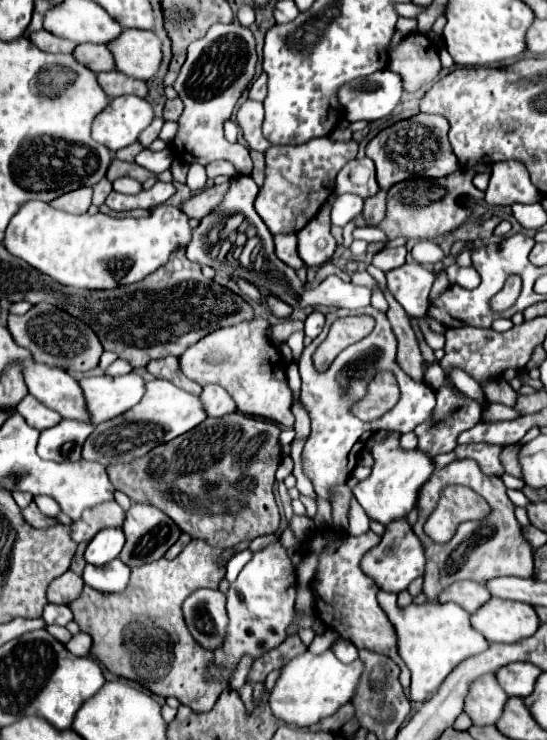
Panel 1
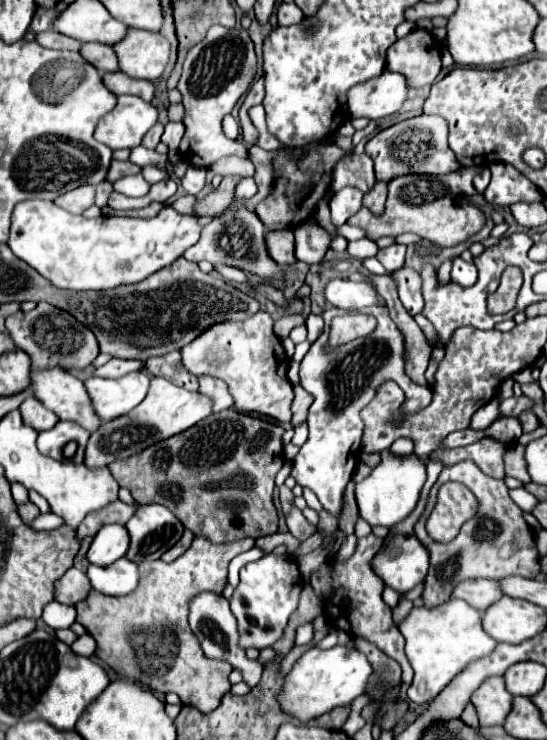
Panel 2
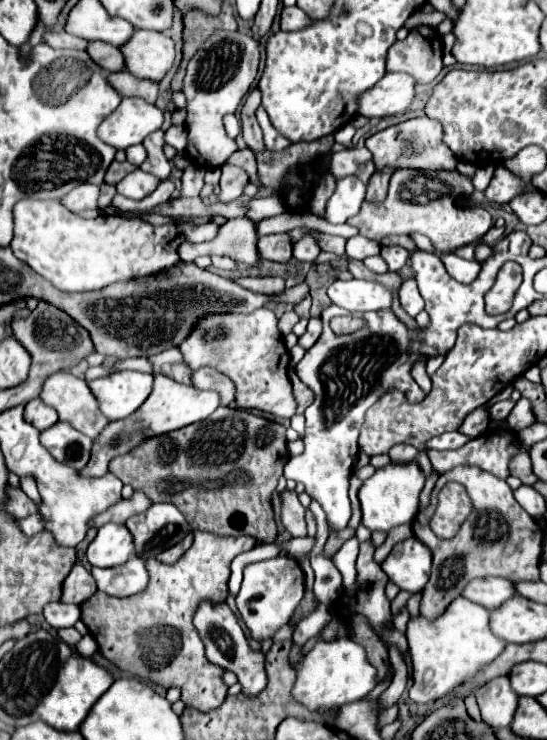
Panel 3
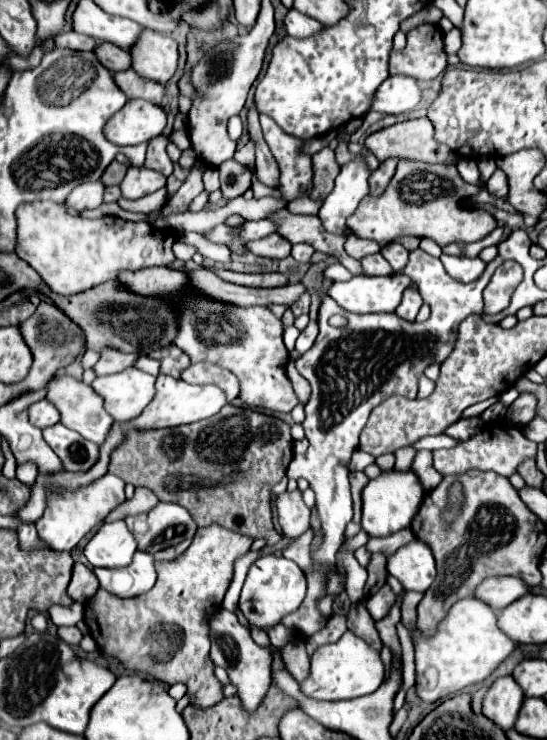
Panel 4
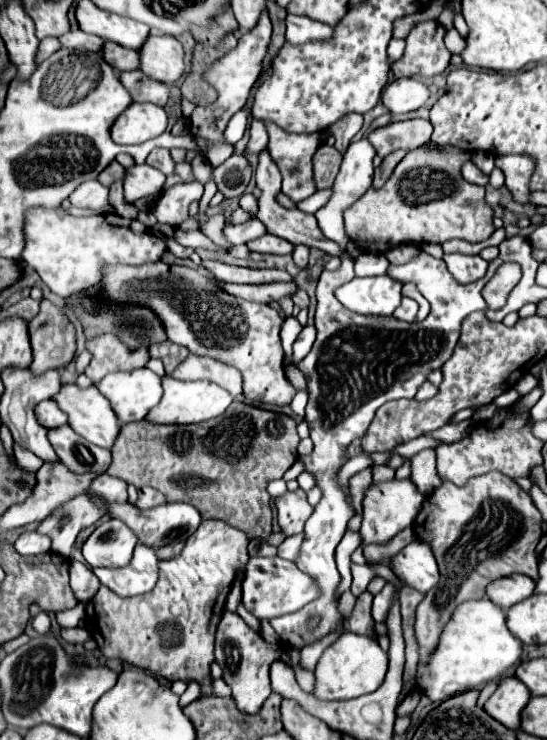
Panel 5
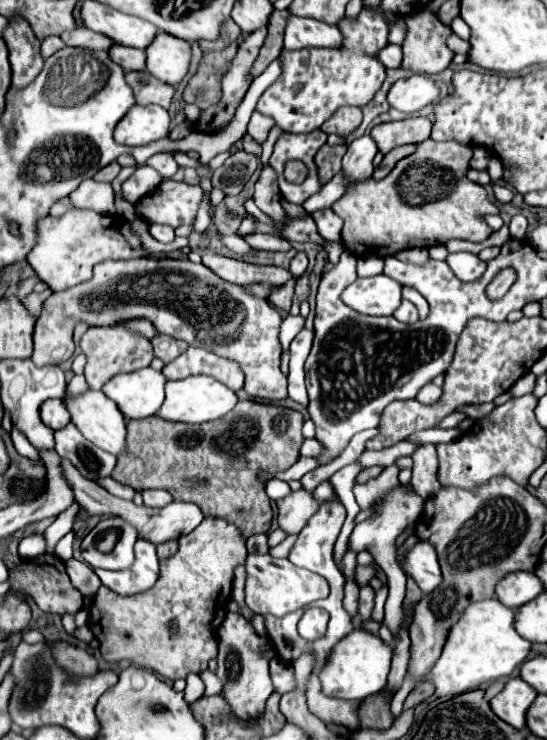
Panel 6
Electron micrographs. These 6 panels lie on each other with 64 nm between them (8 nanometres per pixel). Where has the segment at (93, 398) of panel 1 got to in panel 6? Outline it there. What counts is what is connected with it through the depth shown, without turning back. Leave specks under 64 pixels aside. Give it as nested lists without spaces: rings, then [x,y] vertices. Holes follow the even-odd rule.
[[[142,368],[138,372],[116,374],[102,386],[102,392],[118,404],[126,420],[154,416],[164,402],[166,378],[162,372]]]

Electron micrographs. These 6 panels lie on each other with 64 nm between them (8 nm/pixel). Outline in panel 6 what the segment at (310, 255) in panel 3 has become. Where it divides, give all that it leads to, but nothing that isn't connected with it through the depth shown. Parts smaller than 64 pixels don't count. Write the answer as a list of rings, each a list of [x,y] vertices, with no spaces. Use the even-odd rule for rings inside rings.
[[[296,252],[296,256],[292,258],[290,262],[290,272],[294,278],[300,278],[304,272],[306,272],[306,266],[308,266],[308,258],[306,258],[306,252]]]

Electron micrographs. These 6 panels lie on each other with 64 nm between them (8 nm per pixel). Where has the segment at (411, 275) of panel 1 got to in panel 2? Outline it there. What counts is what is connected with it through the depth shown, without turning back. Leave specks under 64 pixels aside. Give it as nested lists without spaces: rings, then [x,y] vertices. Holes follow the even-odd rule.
[[[400,268],[396,272],[390,274],[394,284],[396,284],[396,290],[398,290],[398,296],[400,296],[400,302],[402,306],[412,314],[420,314],[422,308],[424,308],[424,298],[422,298],[422,276],[414,270],[414,268]]]

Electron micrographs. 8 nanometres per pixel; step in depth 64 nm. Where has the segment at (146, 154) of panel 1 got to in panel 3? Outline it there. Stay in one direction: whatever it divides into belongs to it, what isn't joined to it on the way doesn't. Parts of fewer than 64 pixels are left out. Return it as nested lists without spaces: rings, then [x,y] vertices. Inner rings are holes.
[[[143,144],[128,147],[126,154],[127,160],[132,164],[136,164],[137,167],[140,167],[140,164],[146,160],[146,148],[144,148]]]

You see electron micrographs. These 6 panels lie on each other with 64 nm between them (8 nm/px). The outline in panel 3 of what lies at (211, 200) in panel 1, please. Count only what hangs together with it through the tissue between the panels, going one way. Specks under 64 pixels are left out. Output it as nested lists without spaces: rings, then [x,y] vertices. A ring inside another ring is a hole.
[[[224,166],[220,178],[220,194],[218,202],[232,202],[242,194],[242,186],[246,186],[248,174],[236,166]]]

